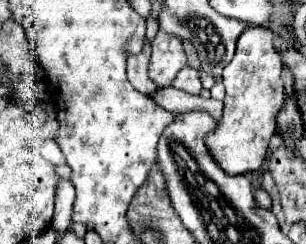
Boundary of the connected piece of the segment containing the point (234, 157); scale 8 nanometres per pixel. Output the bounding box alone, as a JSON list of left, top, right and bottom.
[208,27,284,173]

